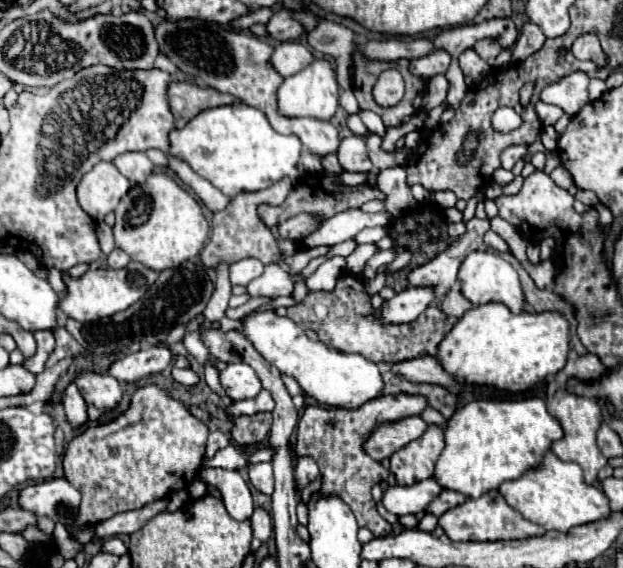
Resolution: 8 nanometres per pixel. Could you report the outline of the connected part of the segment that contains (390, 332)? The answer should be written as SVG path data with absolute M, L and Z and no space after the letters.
M343 273L331 293L309 291L303 301L287 307L287 317L303 329L313 329L327 347L343 353L359 353L373 363L397 363L421 355L435 355L437 345L453 327L439 307L427 307L417 321L403 325L377 323L377 319L369 319L373 311L371 297L365 293L363 283L353 281L351 273Z

